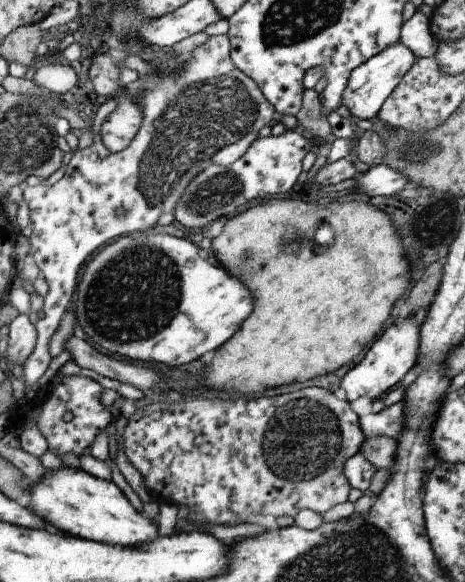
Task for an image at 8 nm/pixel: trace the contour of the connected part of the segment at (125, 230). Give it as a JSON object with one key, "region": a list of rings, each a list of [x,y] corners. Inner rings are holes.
{"region":[[[220,34],[216,36],[209,36],[206,42],[203,42],[199,47],[193,49],[192,52],[188,53],[184,61],[184,68],[175,74],[170,76],[165,76],[162,78],[159,72],[154,70],[154,65],[150,64],[148,61],[143,60],[138,55],[129,55],[124,59],[124,65],[132,70],[138,72],[138,79],[134,82],[128,84],[126,91],[130,95],[134,104],[137,104],[142,111],[142,124],[138,129],[138,134],[133,138],[133,141],[120,152],[113,153],[102,145],[102,137],[100,136],[100,129],[105,120],[108,119],[108,115],[117,107],[118,101],[114,97],[110,97],[106,103],[103,103],[100,108],[97,109],[97,112],[94,114],[89,124],[89,129],[92,132],[92,142],[90,146],[87,146],[83,149],[76,149],[73,151],[73,156],[68,164],[66,164],[65,174],[63,178],[60,179],[57,183],[53,185],[43,186],[28,186],[24,190],[24,200],[28,203],[30,213],[30,221],[33,222],[33,231],[29,238],[30,245],[30,257],[35,261],[40,269],[41,275],[48,281],[49,289],[47,295],[43,299],[43,306],[38,313],[35,313],[33,317],[33,323],[35,323],[35,329],[38,333],[38,338],[36,341],[35,349],[33,353],[27,358],[27,361],[23,365],[23,373],[25,375],[25,381],[27,387],[27,393],[35,395],[39,392],[37,381],[41,379],[41,376],[47,367],[49,367],[49,362],[52,359],[48,345],[51,339],[51,336],[58,329],[60,321],[64,317],[64,314],[67,312],[67,305],[71,303],[71,297],[73,297],[73,292],[76,290],[76,285],[79,281],[79,275],[77,271],[81,271],[81,267],[84,268],[84,265],[89,261],[91,253],[99,247],[103,247],[107,241],[113,241],[115,237],[124,236],[125,234],[132,234],[135,232],[144,232],[147,229],[157,225],[158,217],[162,213],[172,213],[173,208],[176,207],[177,200],[183,195],[187,184],[202,170],[206,167],[209,167],[211,164],[217,164],[221,167],[228,167],[234,161],[237,161],[244,153],[249,149],[249,146],[259,137],[259,129],[264,125],[272,125],[278,117],[276,109],[265,99],[264,93],[261,91],[261,88],[257,85],[256,81],[253,81],[250,77],[247,77],[240,69],[237,69],[237,66],[232,62],[229,54],[230,39],[227,34]],[[124,207],[124,210],[127,210],[125,216],[121,216],[118,213],[118,209]]]}

